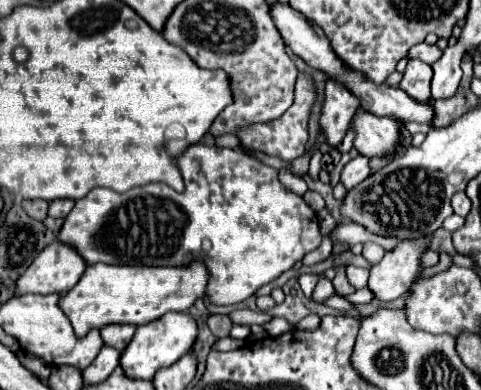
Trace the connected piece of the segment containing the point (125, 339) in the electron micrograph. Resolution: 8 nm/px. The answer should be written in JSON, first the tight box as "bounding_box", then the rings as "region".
{"bounding_box":[100,324,136,350],"region":[[[110,324],[110,326],[100,328],[100,334],[102,334],[104,344],[108,344],[116,350],[124,350],[128,346],[128,342],[132,340],[134,330],[136,330],[136,326],[132,326],[132,324]]]}

